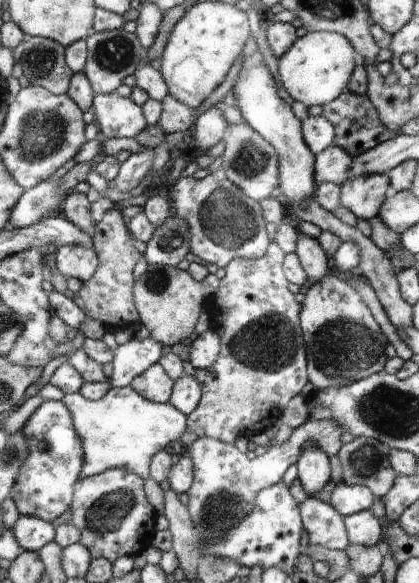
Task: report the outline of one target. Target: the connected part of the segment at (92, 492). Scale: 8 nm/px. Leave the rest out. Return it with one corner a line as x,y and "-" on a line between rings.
126,468
104,470
101,474
81,479
73,493
71,524
80,530
79,540
90,552
93,559
105,558
111,563
121,557
137,557
142,554
154,537
154,508
146,500
146,494
142,490
142,478

